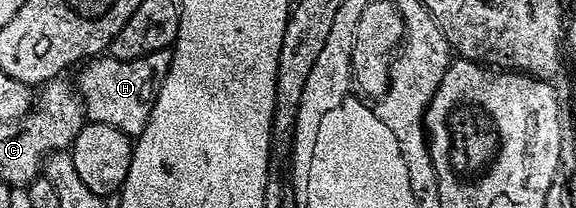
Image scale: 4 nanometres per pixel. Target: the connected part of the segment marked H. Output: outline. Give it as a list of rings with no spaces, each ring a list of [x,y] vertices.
[[[168,49],[137,59],[116,59],[110,53],[104,53],[87,60],[75,72],[77,75],[74,78],[76,93],[84,104],[85,116],[94,123],[114,125],[114,129],[130,137],[140,135],[158,97],[158,89],[170,69],[171,60],[172,52]]]

